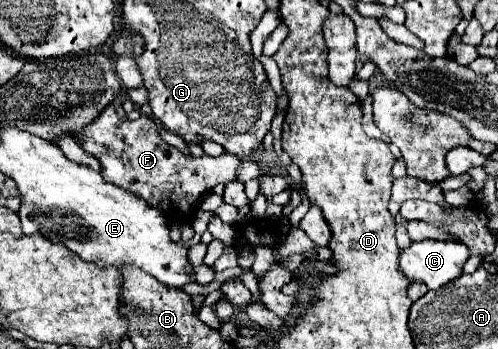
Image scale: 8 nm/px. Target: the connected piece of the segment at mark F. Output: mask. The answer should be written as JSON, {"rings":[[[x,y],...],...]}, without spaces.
{"rings":[[[111,103],[101,111],[101,115],[91,125],[87,125],[85,129],[75,129],[75,137],[77,137],[77,143],[101,163],[103,179],[139,195],[141,199],[147,201],[149,207],[159,209],[161,215],[171,217],[173,221],[191,221],[191,217],[199,209],[197,205],[199,205],[201,197],[211,193],[217,183],[229,183],[235,179],[235,171],[239,167],[239,157],[229,155],[229,153],[223,153],[221,157],[209,157],[209,155],[203,155],[199,159],[187,157],[177,147],[167,145],[161,139],[157,129],[159,129],[159,125],[155,123],[155,119],[151,119],[147,115],[139,117],[137,121],[121,119],[115,111],[115,105]]]}

